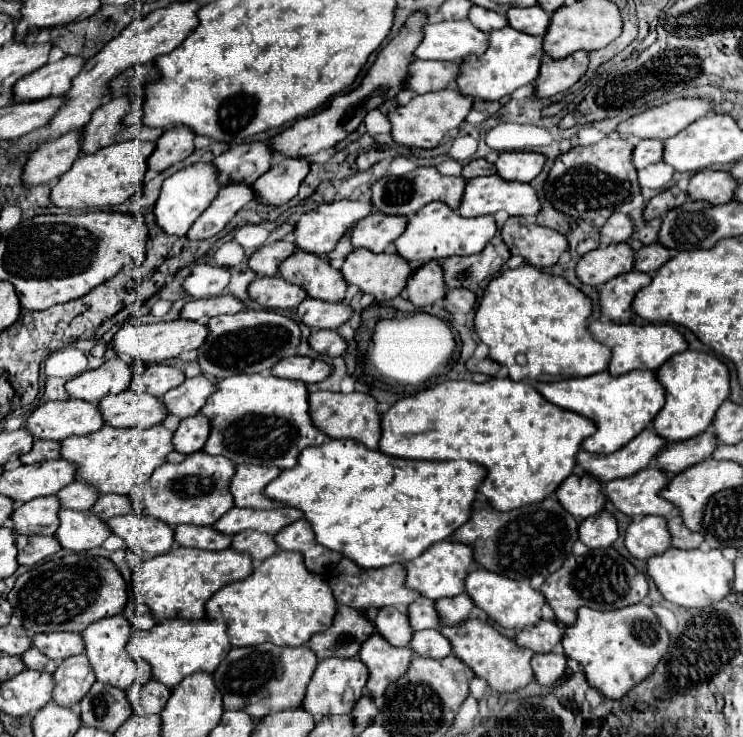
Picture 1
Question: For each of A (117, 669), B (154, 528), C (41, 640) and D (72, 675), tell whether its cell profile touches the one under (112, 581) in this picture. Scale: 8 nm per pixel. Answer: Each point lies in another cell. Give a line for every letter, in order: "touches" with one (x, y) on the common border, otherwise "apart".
A: touches (99, 620)
B: apart
C: touches (57, 631)
D: apart

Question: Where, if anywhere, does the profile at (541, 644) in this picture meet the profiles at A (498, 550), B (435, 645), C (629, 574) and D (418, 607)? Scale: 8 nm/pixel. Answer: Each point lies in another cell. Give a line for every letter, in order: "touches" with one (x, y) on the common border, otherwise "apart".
A: apart
B: apart
C: touches (558, 621)
D: apart

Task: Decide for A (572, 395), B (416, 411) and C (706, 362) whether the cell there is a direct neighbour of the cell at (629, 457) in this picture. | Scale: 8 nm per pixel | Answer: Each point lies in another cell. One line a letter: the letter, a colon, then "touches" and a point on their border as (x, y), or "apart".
A: touches (619, 448)
B: touches (576, 457)
C: touches (658, 433)

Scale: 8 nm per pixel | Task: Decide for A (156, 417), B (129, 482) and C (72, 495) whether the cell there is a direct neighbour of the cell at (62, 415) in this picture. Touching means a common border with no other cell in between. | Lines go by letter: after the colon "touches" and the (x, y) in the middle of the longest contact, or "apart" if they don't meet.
A: touches (101, 414)
B: touches (83, 434)
C: apart

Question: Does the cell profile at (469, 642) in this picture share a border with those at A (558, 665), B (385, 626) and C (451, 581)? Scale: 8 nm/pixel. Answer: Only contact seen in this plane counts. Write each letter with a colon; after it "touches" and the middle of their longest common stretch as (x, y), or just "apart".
A: touches (532, 667)
B: apart
C: apart

